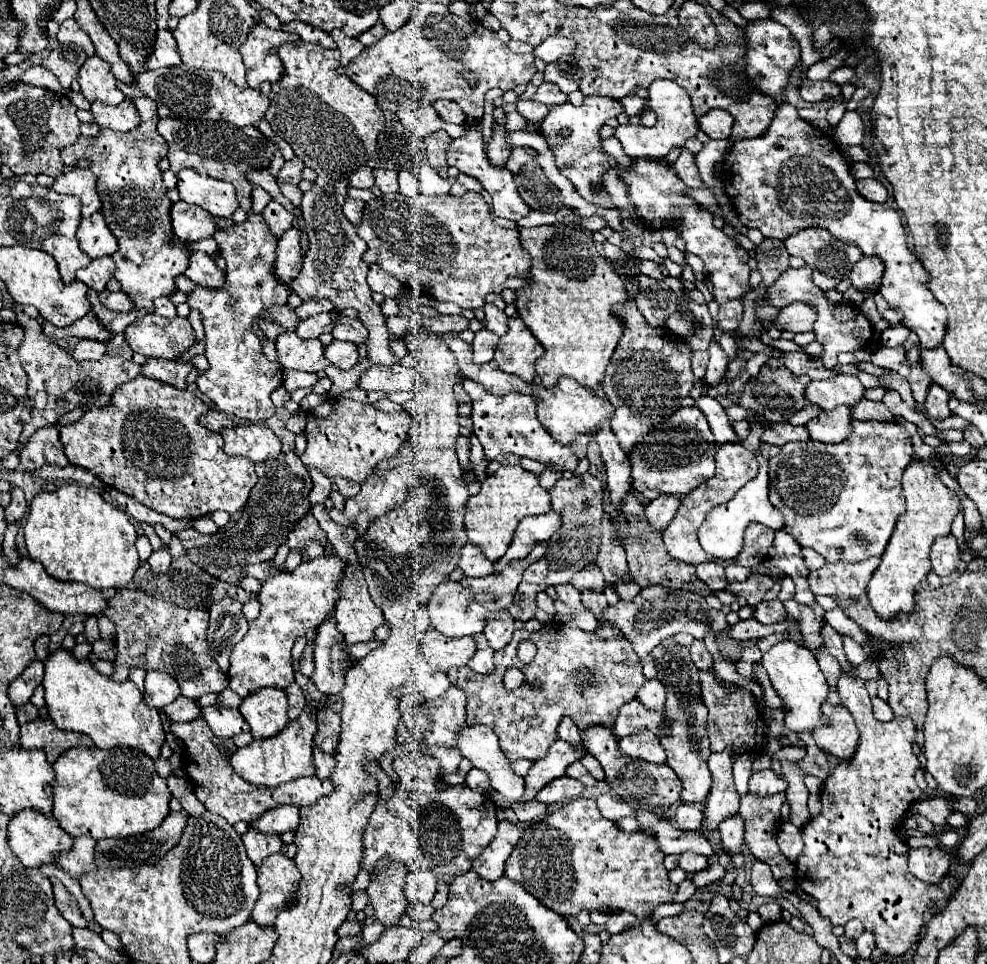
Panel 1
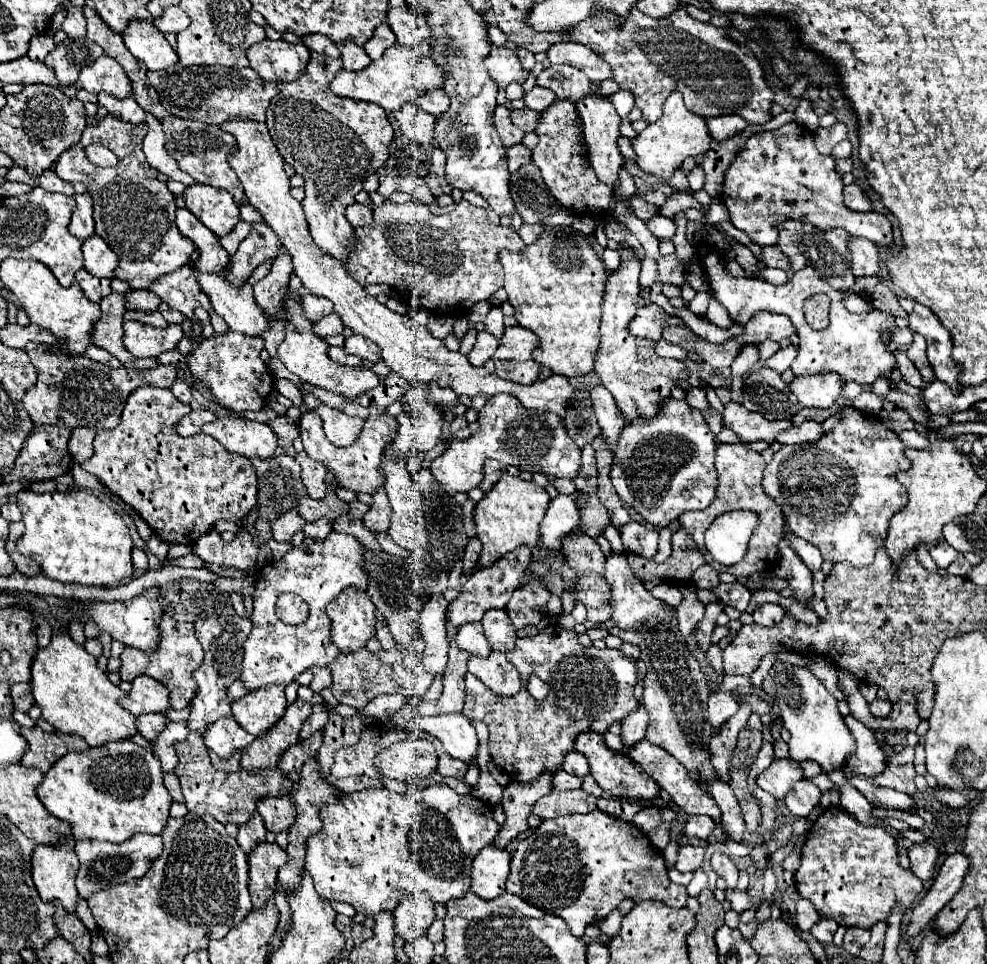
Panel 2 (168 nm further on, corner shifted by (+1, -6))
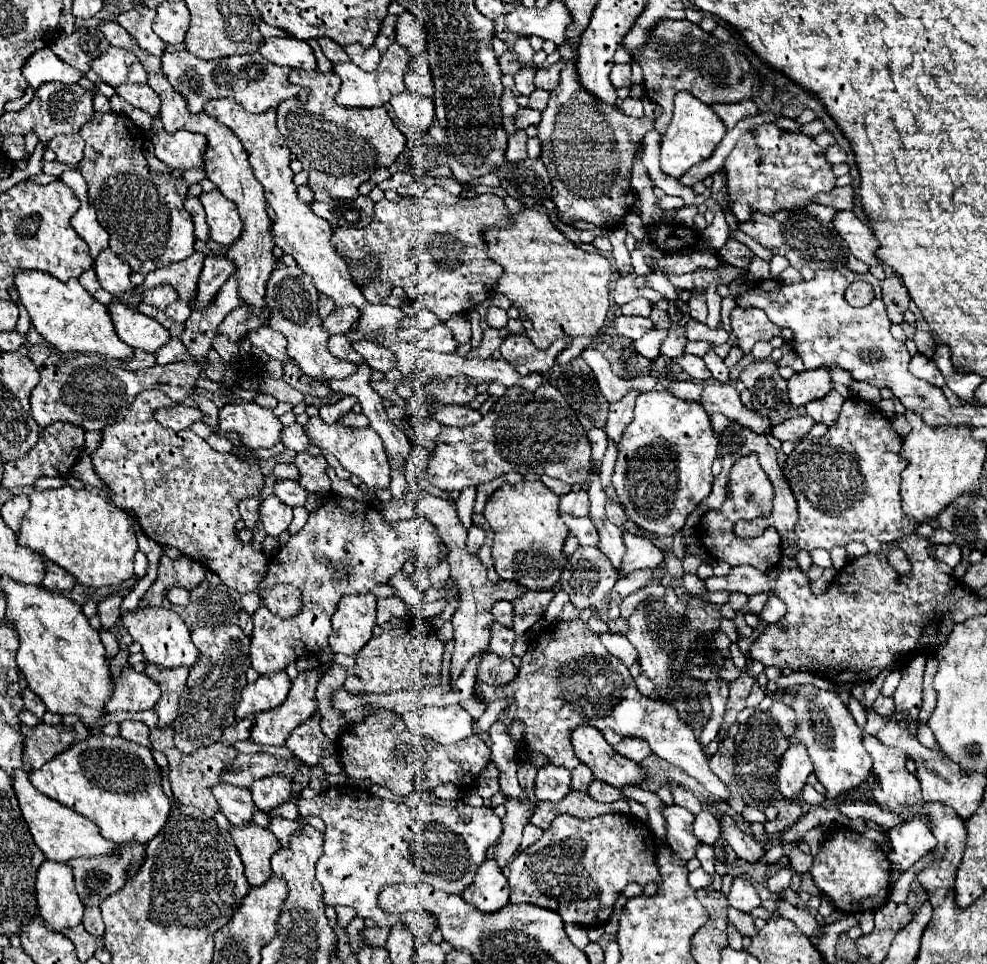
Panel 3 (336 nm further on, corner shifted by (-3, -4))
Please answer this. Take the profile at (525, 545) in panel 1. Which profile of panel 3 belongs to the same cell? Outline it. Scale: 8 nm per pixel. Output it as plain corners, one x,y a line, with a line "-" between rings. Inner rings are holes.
584,490
580,492
568,492
568,494
562,494
560,496
560,514
570,514
574,518
582,518
582,516
588,516
588,508
590,508
590,502
588,502
588,494

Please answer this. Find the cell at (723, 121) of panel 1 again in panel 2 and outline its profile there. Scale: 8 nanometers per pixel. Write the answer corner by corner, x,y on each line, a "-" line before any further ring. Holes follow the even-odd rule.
730,114
730,116
718,116
718,118
708,118
708,128
710,134
716,142
724,142
728,138
732,138
734,134
738,134
740,130
744,130
748,126
748,122
742,116

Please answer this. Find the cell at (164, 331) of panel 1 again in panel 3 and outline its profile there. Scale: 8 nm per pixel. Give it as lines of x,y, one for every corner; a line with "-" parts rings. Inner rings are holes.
114,302
108,304
108,310
112,314
118,338
136,350
146,350
152,354
172,338
160,322
142,316
138,310
130,310
128,306

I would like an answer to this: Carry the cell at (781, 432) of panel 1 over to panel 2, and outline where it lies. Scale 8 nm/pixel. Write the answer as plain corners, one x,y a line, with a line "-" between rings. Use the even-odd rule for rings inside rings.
728,402
724,406
724,426
734,430
742,442
750,444
756,440
774,442
774,434
778,434
778,430
788,430
792,424
790,420
766,420
760,412
750,412
742,404

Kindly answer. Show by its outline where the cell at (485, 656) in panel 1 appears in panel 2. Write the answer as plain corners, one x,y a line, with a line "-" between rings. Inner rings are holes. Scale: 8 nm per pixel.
492,652
488,658
472,656
468,670
498,695
514,695
522,688
519,674
504,652

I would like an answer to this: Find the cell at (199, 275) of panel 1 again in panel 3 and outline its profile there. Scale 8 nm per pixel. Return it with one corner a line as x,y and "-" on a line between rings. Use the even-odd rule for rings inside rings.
270,326
266,328
258,328
254,330
254,334
246,334
246,338
252,346
264,350
268,356
286,362
288,354
286,354
286,338
282,338
282,334
278,334
276,330
272,330

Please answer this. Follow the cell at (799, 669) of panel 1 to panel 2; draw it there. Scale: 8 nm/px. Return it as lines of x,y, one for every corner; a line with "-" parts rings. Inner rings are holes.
776,662
764,678
762,690
768,692
768,696
774,696
774,702
780,708
784,724
790,732
788,748
792,760
816,762
824,774
832,770
842,770
846,766
848,756
856,748
854,738
844,722
844,716
838,712
838,700
808,668
796,668

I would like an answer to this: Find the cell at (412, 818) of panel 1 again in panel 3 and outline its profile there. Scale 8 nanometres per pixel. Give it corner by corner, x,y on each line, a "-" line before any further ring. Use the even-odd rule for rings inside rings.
340,786
328,788
320,792
312,800
300,798
298,804
300,818
320,816
326,824
324,832
324,852
316,862
316,880
324,890
324,904
326,906
352,906
360,918
372,918
378,926
394,926
398,922
406,922
412,930
418,944
430,940
430,934
436,926
422,926
422,918
410,918
404,914
386,914
378,906
378,894
386,884
398,882
426,882
436,890
448,894
462,894
462,890
472,882
478,866
486,860
486,850
500,838
502,834
502,820
494,814
492,808
468,806
458,802
456,806
440,806
440,804
426,804
418,808
408,808
402,802
392,802
374,796
372,792

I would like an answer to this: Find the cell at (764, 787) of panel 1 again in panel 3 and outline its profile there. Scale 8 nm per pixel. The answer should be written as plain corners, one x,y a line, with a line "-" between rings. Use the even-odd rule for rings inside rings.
790,746
778,766
778,790
784,798
798,798
808,774
812,774
812,760
804,746

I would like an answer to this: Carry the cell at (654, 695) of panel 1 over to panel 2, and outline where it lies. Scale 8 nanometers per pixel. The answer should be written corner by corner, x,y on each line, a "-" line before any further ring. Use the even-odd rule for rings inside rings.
640,704
622,722
622,746
624,746
624,750
636,746
638,742
642,742
646,738
646,726
648,726
646,708
642,708
642,704

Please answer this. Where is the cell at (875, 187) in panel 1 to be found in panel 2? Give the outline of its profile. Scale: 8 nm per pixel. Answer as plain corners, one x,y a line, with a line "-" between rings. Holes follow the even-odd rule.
858,184
844,186
844,204
854,212
868,212
872,210
870,200
864,196
864,190

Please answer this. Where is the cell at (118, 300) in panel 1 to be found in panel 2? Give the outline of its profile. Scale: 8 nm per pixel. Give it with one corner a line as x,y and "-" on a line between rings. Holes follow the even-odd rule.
132,290
126,294
126,308
128,310
144,310
154,312
160,306
160,298
154,296
150,290

